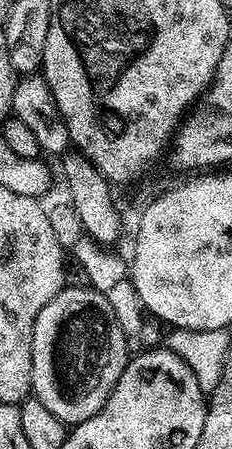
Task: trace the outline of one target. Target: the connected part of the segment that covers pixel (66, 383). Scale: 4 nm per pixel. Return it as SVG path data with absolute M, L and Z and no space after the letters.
M84 284L66 287L61 290L35 319L33 328L33 388L32 396L41 400L43 407L51 411L66 426L72 427L91 419L107 403L119 375L125 369L125 362L130 360L131 352L125 346L127 335L115 319L115 311L111 311L108 296Z

